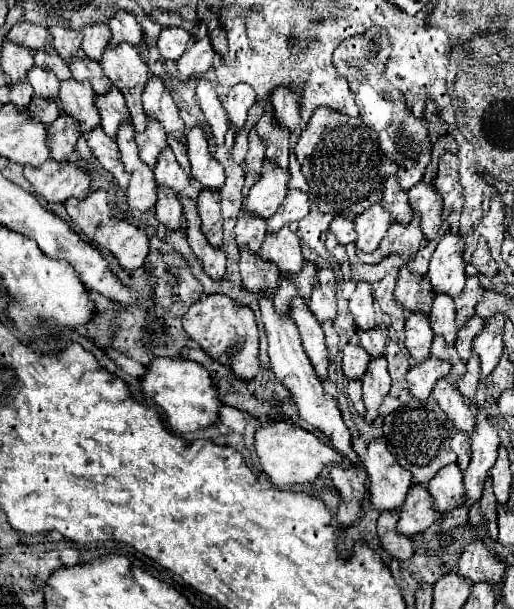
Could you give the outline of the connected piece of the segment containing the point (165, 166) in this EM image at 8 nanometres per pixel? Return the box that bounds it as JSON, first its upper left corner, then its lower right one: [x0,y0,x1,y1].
[154,147,200,199]

